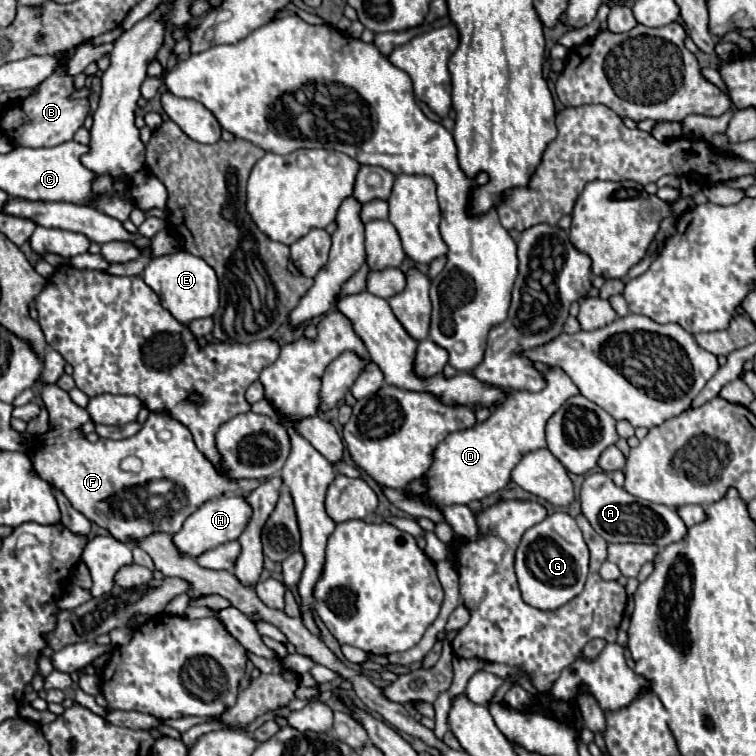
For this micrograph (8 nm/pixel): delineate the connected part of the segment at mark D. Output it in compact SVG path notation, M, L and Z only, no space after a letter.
M549 366L541 374L545 380L545 388L541 392L511 390L503 404L485 422L477 422L467 430L451 432L439 448L435 448L435 464L431 464L425 472L429 500L441 506L483 500L509 482L511 470L523 454L545 448L545 426L549 418L563 406L565 400L577 396L579 388L559 366Z

